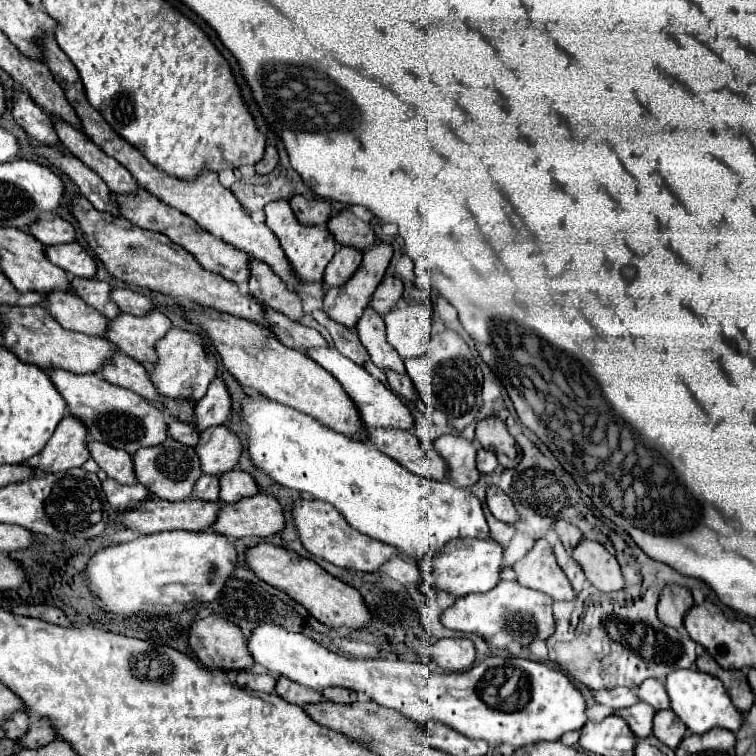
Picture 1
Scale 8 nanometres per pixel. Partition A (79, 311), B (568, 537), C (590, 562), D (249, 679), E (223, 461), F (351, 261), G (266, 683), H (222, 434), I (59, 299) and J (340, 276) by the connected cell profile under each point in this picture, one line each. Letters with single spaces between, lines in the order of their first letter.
A I
B
C
D G
E H
F J

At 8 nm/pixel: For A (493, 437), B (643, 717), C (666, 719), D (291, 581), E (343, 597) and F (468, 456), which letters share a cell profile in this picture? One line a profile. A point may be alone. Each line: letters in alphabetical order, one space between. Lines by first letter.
A
B
C
D E
F

